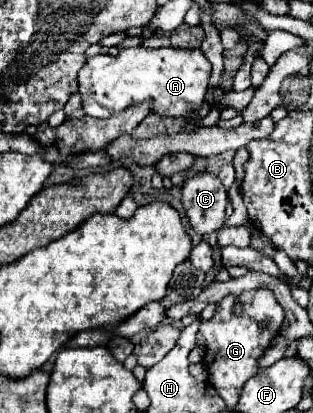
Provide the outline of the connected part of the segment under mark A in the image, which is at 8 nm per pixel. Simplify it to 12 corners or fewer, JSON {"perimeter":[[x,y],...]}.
{"perimeter":[[121,49],[79,71],[83,111],[105,119],[153,99],[159,115],[201,107],[201,49]]}

